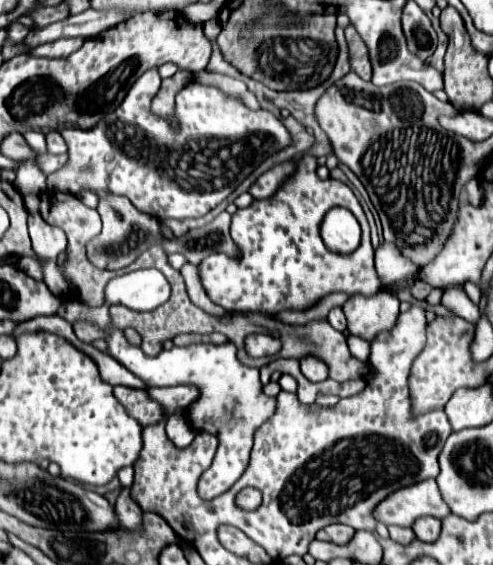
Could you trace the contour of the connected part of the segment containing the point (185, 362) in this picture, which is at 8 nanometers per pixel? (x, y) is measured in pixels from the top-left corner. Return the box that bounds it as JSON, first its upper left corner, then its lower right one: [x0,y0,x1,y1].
[57,299,275,499]

